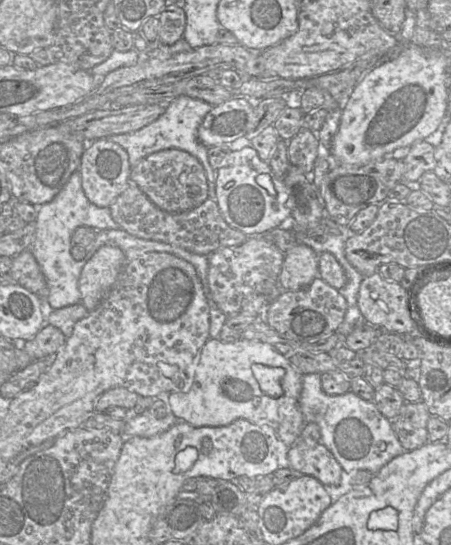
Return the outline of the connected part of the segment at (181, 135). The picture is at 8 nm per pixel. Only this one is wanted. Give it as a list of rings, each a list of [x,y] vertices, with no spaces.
[[[180,96],[172,100],[166,106],[164,113],[152,123],[144,126],[139,130],[129,133],[112,135],[107,137],[107,139],[117,143],[125,149],[129,157],[129,164],[131,168],[136,167],[137,164],[148,155],[161,150],[181,149],[190,153],[202,164],[208,181],[208,198],[215,200],[217,170],[214,170],[209,164],[208,147],[202,144],[198,139],[198,128],[206,114],[212,108],[212,105],[203,100],[191,98],[188,96]]]

